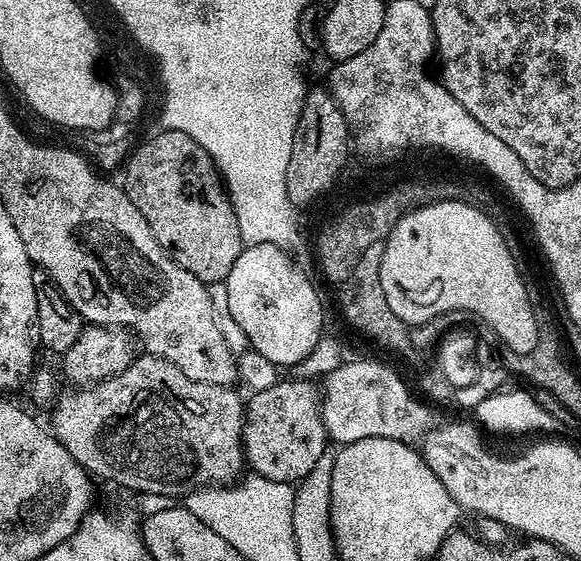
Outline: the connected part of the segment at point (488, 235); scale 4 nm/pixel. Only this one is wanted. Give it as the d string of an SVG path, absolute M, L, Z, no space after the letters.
M439 200L428 203L425 206L416 206L405 211L400 216L400 219L394 223L388 238L384 240L384 245L385 252L378 267L379 281L382 282L383 294L387 305L390 306L390 312L395 313L395 317L401 319L406 325L425 323L437 314L447 313L451 310L469 310L478 320L482 319L510 347L510 352L513 355L526 355L527 353L531 353L531 349L535 349L537 332L539 330L539 315L533 312L533 304L535 303L528 295L527 281L521 276L523 274L522 268L517 267L511 250L504 244L504 239L500 235L499 229L496 228L494 220L488 217L480 206L459 200Z

